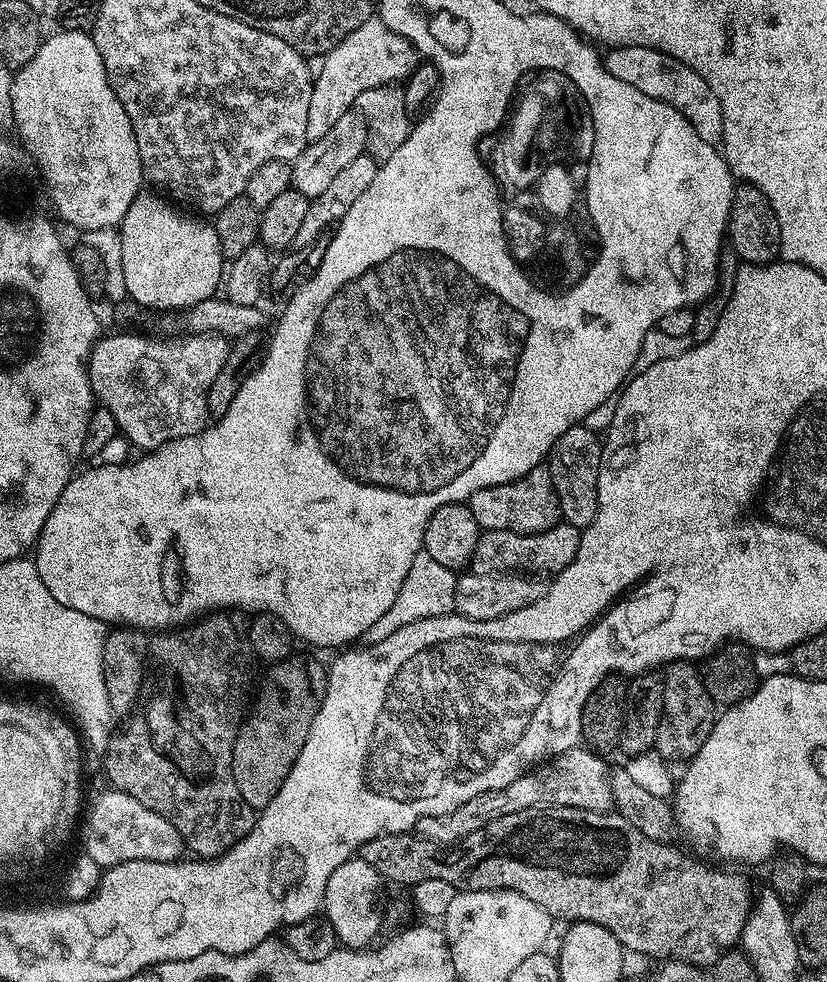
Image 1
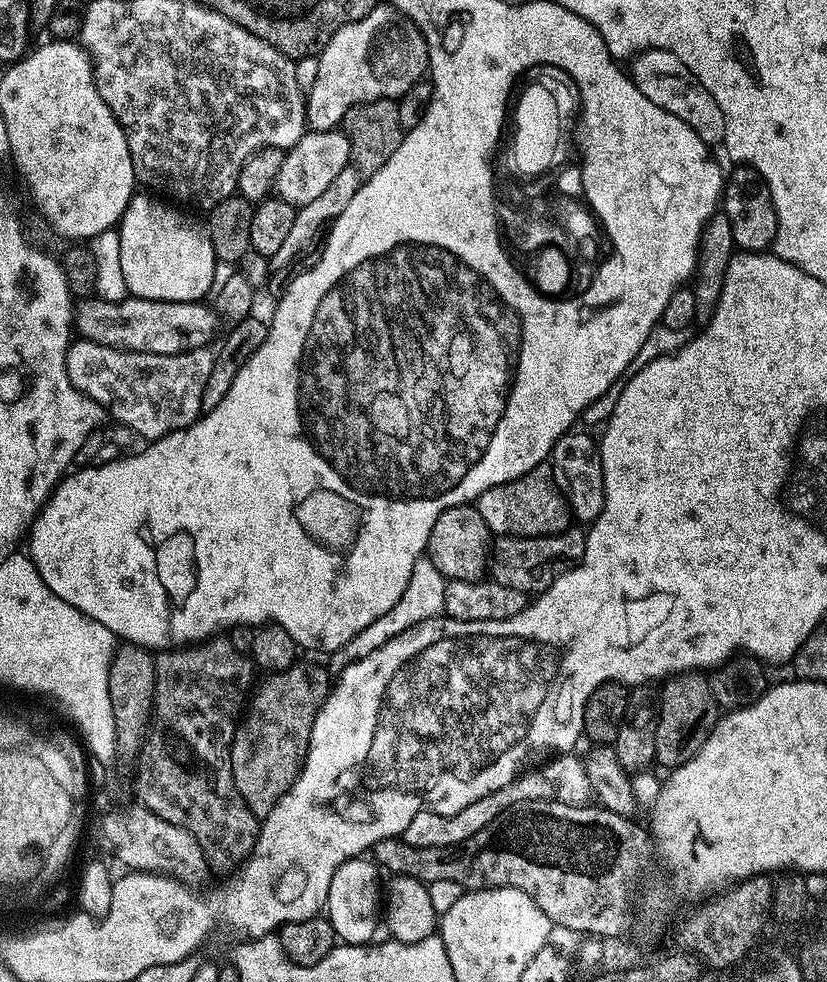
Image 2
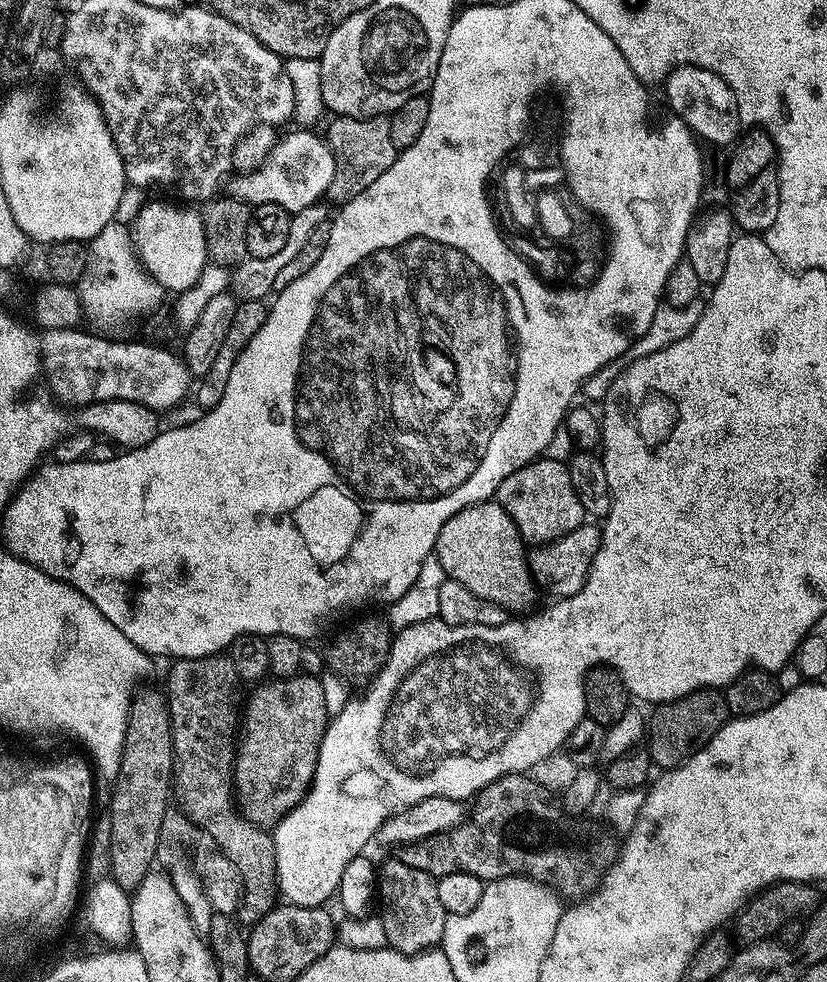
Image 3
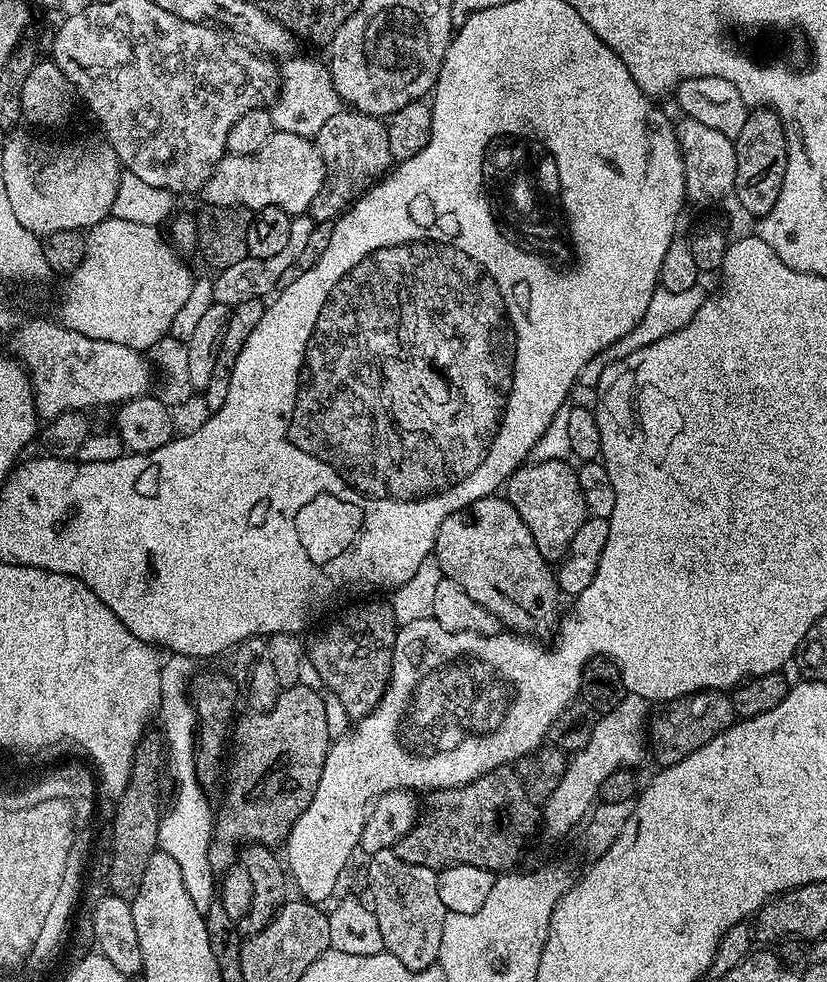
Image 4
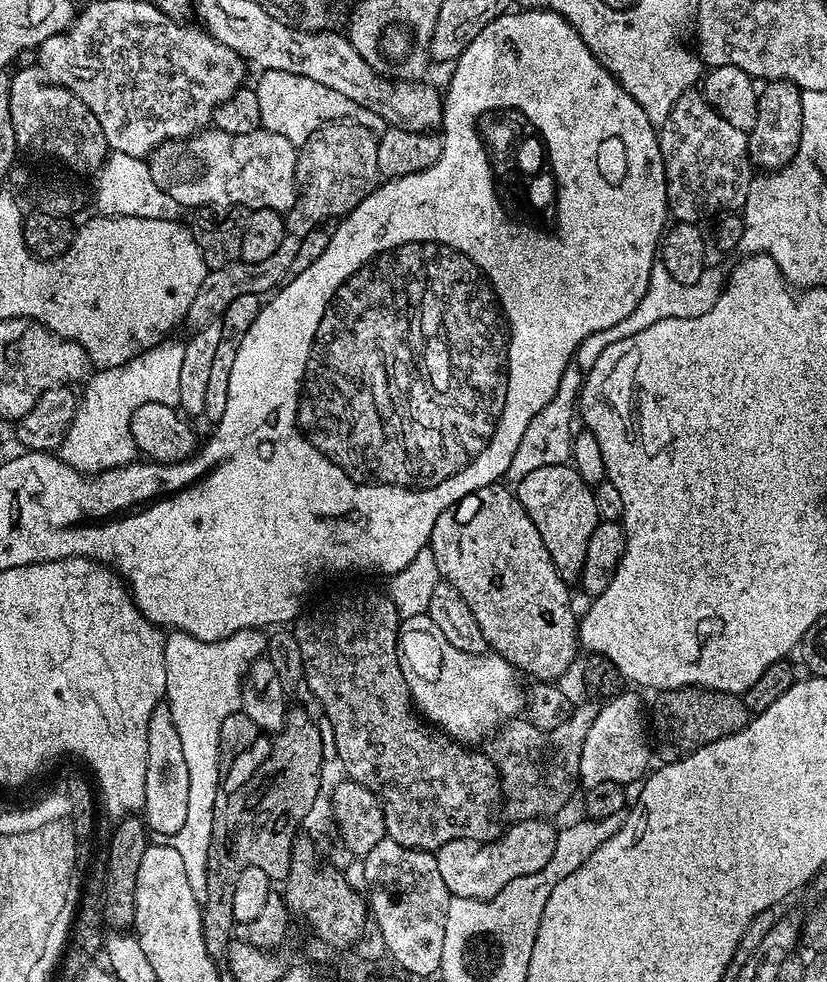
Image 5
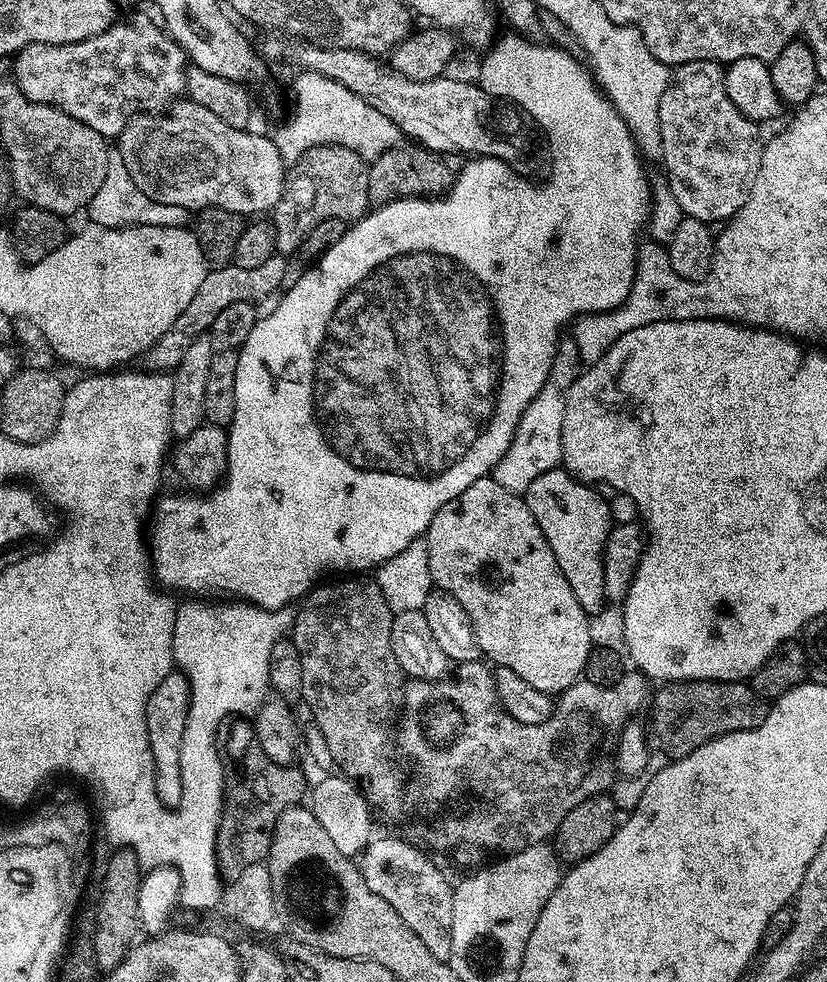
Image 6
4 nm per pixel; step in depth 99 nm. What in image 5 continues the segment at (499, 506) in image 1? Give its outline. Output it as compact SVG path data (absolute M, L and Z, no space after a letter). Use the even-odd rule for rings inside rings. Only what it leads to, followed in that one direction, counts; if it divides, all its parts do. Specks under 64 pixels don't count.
M571 463L542 466L526 474L514 488L518 502L530 514L530 522L538 526L538 534L542 534L542 542L546 542L546 550L550 550L550 558L565 582L579 581L590 534L601 522L594 506L593 485L587 484L572 467Z

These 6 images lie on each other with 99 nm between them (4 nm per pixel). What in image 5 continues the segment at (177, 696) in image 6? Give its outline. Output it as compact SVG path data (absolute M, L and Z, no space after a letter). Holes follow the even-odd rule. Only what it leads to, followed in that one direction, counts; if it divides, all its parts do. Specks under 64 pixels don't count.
M167 703L156 704L151 712L146 742L146 794L142 816L151 833L158 833L162 838L171 838L174 837L174 830L182 826L187 815L189 773L183 757L182 742L179 741L178 730L174 727Z

